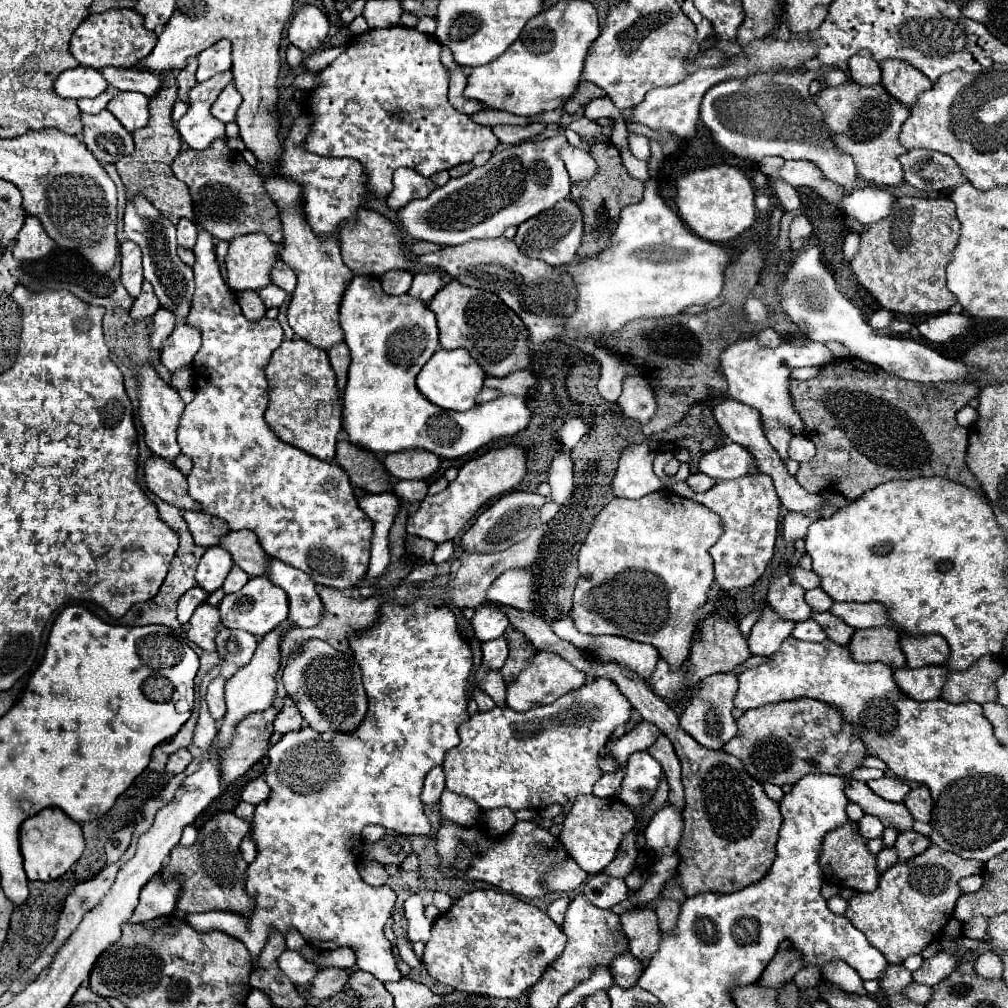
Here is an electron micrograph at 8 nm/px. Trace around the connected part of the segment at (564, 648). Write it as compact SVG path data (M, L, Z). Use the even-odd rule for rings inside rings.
M501 606L509 622L521 630L533 644L535 650L547 650L563 656L577 670L589 676L609 676L617 682L619 690L627 696L631 706L641 714L643 720L661 726L663 734L673 742L677 756L683 766L683 786L685 786L685 810L683 810L683 838L677 848L681 858L679 880L687 896L701 892L737 892L759 878L771 868L775 860L777 832L781 828L781 812L777 802L773 802L763 786L751 778L741 760L727 752L713 752L697 744L681 726L677 714L653 694L643 678L619 664L599 664L587 658L577 646L561 640L547 622L533 616L531 612Z

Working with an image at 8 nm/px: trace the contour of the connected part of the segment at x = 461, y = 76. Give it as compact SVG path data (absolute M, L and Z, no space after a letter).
M463 68L449 72L449 102L453 104L453 108L457 108L459 112L469 116L469 114L475 114L475 112L483 110L483 106L479 106L479 102L467 100L463 96L466 85L467 74L463 72Z

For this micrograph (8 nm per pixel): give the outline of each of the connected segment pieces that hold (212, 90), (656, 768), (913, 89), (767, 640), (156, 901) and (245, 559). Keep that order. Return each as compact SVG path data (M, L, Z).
M231 72L217 74L205 82L199 82L189 92L189 110L177 122L177 130L191 148L203 150L215 138L225 138L225 124L211 116L209 108L217 100L219 92L231 82Z
M643 750L643 752L633 752L623 770L625 778L621 784L619 798L629 808L647 804L663 778L661 764L647 750Z
M883 62L881 66L883 88L903 106L915 106L921 92L927 92L933 88L933 82L919 74L919 70L907 66L905 62Z
M765 606L761 610L759 620L751 628L751 636L747 640L751 654L757 656L771 656L779 650L781 642L791 636L795 628L795 622L781 618L771 606Z
M161 874L153 876L141 890L141 898L137 908L133 910L129 922L143 924L149 920L155 920L159 916L167 916L175 910L179 892L183 886L183 878L169 878L163 880Z
M239 530L231 532L225 538L221 538L221 548L233 554L235 564L247 572L249 576L265 576L269 566L269 554L261 548L257 536L251 530Z

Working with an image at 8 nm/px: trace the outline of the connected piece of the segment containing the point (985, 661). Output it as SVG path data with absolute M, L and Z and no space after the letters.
M995 656L979 658L971 668L955 672L949 670L941 698L947 702L993 702L997 700L995 680L1003 674L1005 666Z

